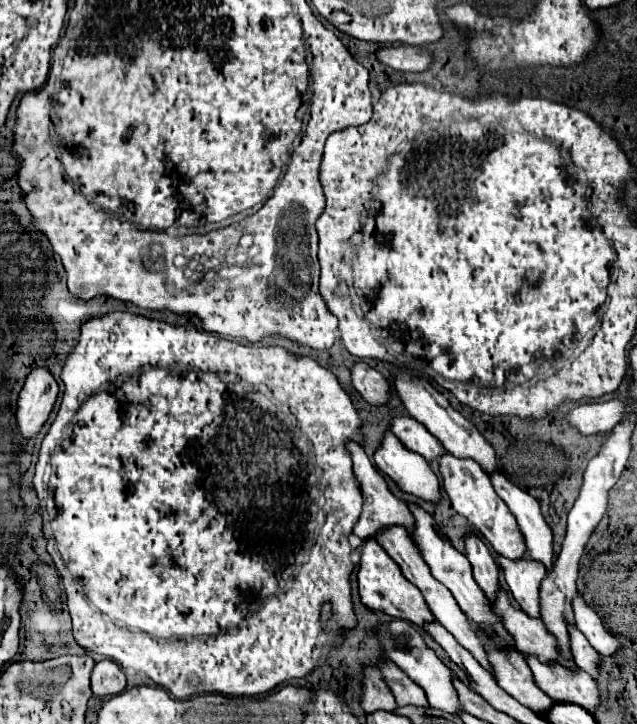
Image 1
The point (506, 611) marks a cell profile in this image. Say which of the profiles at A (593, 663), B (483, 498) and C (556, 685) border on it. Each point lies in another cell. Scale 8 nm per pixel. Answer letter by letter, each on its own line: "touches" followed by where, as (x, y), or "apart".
A: touches (575, 661)
B: apart
C: touches (551, 662)

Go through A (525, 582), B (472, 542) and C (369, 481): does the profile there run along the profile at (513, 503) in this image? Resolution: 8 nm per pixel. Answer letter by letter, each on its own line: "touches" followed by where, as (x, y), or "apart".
A: touches (539, 562)
B: apart
C: apart

